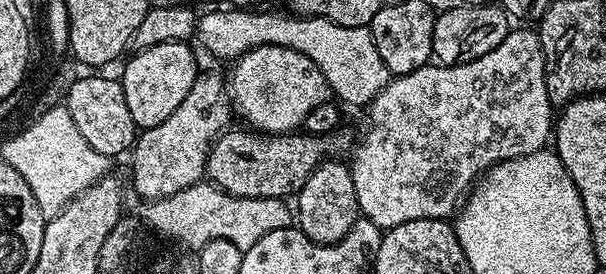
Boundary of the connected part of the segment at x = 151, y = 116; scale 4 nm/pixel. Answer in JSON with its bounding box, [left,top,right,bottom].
[120,40,200,130]

